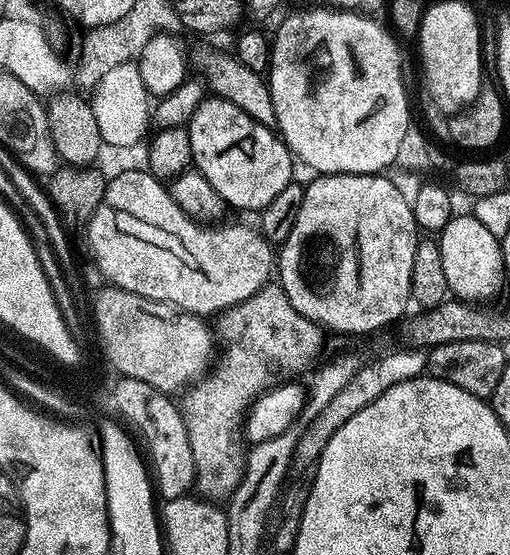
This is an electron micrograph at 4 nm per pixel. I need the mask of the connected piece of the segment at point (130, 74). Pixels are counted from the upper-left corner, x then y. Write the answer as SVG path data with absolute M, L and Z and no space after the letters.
M135 59L119 64L105 74L92 88L90 103L99 133L107 147L130 148L145 139L148 124L150 128L152 122L152 98L146 90Z

